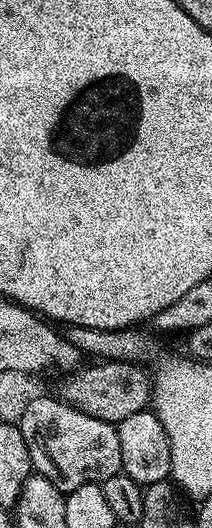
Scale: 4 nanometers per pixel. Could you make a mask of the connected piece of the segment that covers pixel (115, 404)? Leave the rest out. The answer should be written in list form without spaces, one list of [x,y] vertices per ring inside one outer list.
[[[108,358],[103,362],[92,362],[89,368],[80,366],[67,378],[68,381],[58,391],[59,399],[73,404],[76,408],[103,420],[118,422],[122,418],[130,418],[130,414],[138,414],[149,407],[154,395],[154,380],[144,368],[132,364],[128,358]]]

